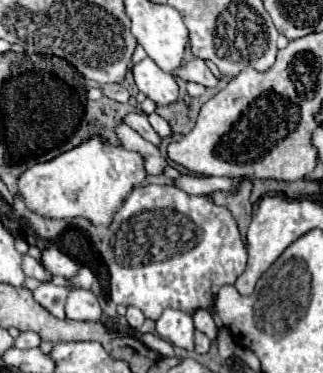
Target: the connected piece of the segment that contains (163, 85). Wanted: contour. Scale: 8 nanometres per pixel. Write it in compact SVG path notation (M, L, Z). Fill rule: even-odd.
M147 57L141 63L133 65L133 75L139 91L143 91L157 105L171 105L177 101L179 85L175 77L157 67L153 59Z

